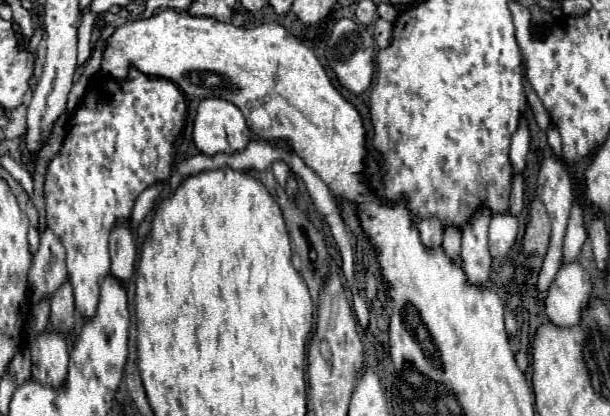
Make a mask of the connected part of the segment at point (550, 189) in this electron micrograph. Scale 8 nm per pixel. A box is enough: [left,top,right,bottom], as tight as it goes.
[536,158,572,302]

